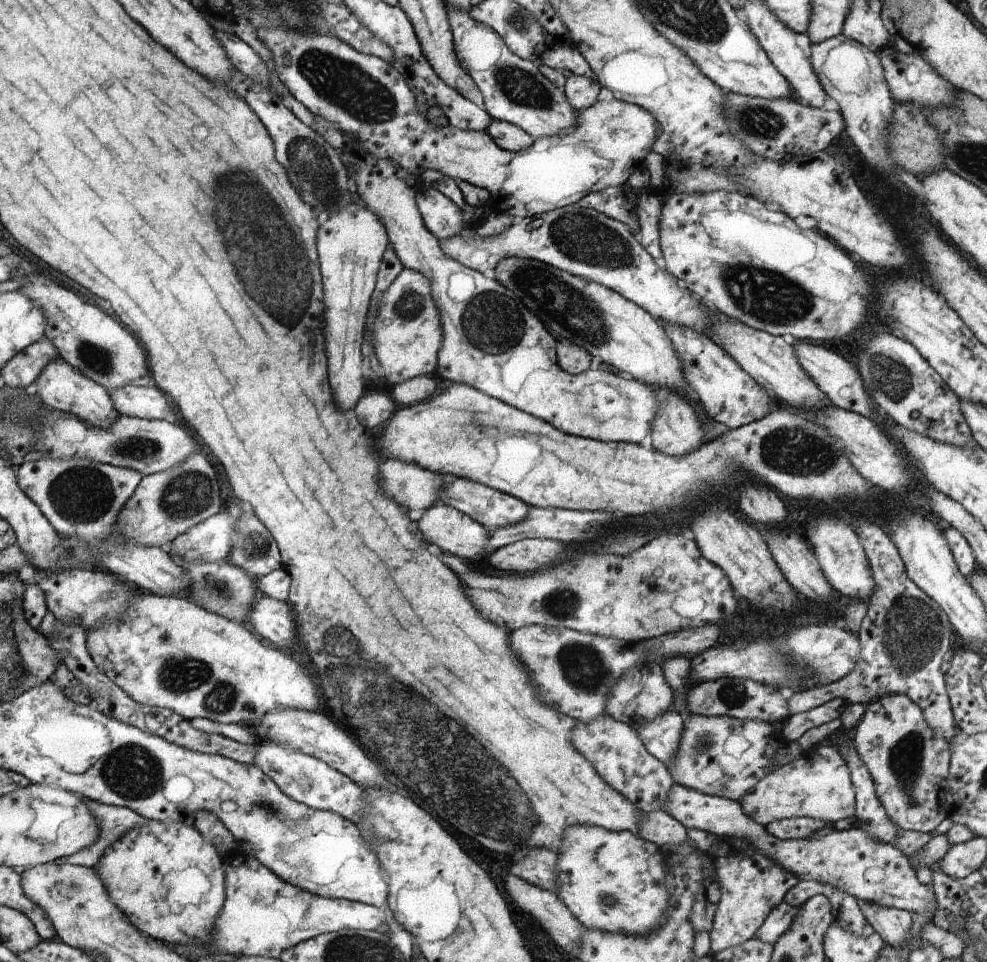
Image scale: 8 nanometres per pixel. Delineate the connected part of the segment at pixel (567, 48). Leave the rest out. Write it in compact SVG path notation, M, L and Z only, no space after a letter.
M555 43L549 45L540 64L546 64L546 66L555 69L560 68L560 70L570 70L574 75L582 75L586 78L595 77L589 62L572 45Z

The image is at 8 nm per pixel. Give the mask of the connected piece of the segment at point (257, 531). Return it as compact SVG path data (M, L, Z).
M250 514L246 520L240 520L238 517L236 538L234 538L232 552L227 560L236 566L242 567L254 578L265 577L268 573L272 573L282 566L276 540L272 538L268 528L254 514Z

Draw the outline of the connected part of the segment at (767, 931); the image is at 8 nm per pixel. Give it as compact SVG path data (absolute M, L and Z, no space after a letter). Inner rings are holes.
M784 902L772 909L772 912L766 917L762 926L756 931L755 937L773 945L779 940L780 935L787 932L790 928L793 918L801 906L799 904Z

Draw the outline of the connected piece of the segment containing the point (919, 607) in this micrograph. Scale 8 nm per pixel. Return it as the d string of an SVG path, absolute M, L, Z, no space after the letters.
M854 518L851 526L854 526L854 532L864 547L875 582L875 589L868 600L867 613L861 622L861 629L857 636L860 641L860 652L854 668L839 681L788 694L789 712L792 714L803 713L820 707L836 697L845 699L849 704L862 703L867 705L870 700L876 700L882 694L905 694L920 707L928 726L936 734L942 735L950 746L953 738L957 736L960 730L957 727L947 695L941 666L944 655L951 650L950 644L952 644L952 636L955 633L954 627L940 605L921 588L918 588L908 576L902 557L883 526L874 524L874 522L870 524L866 518Z

